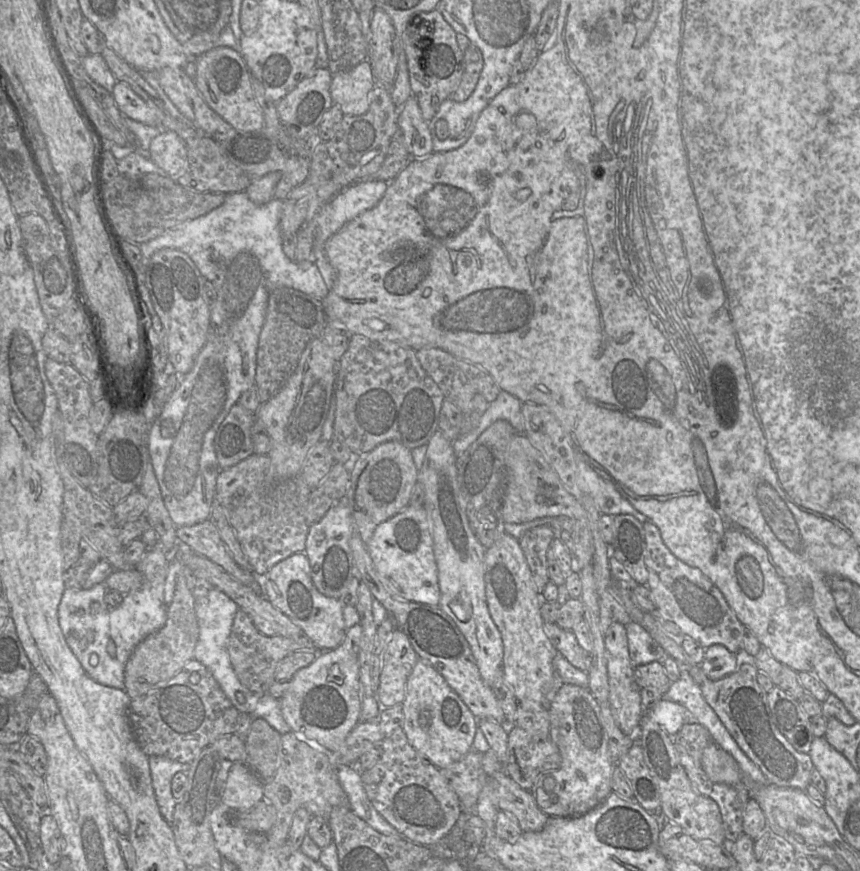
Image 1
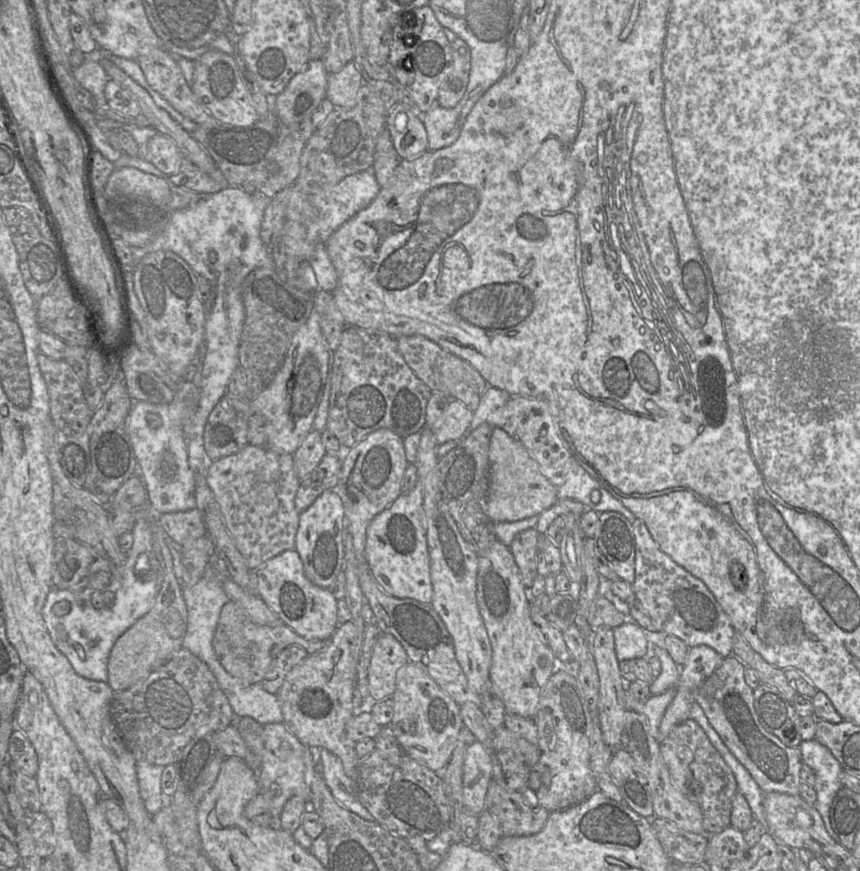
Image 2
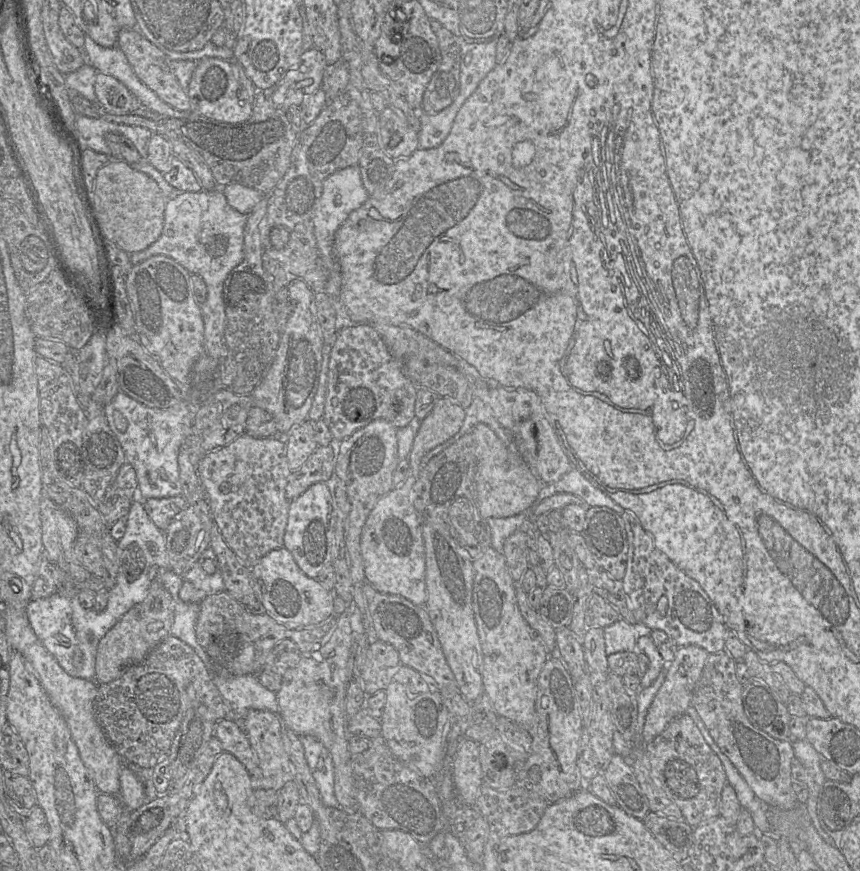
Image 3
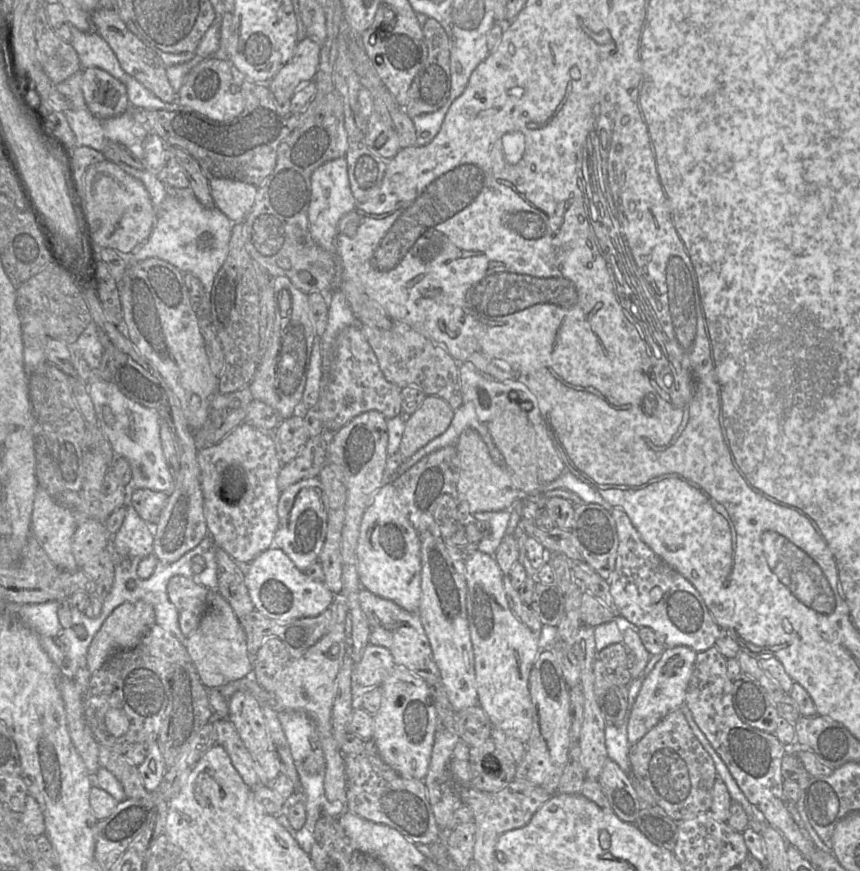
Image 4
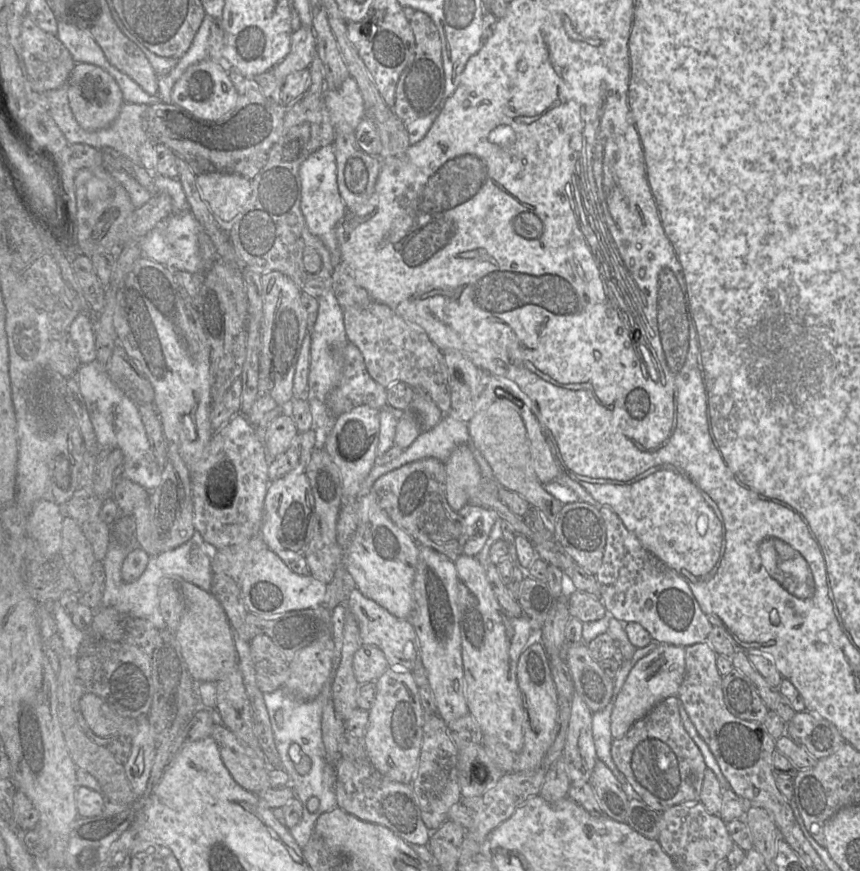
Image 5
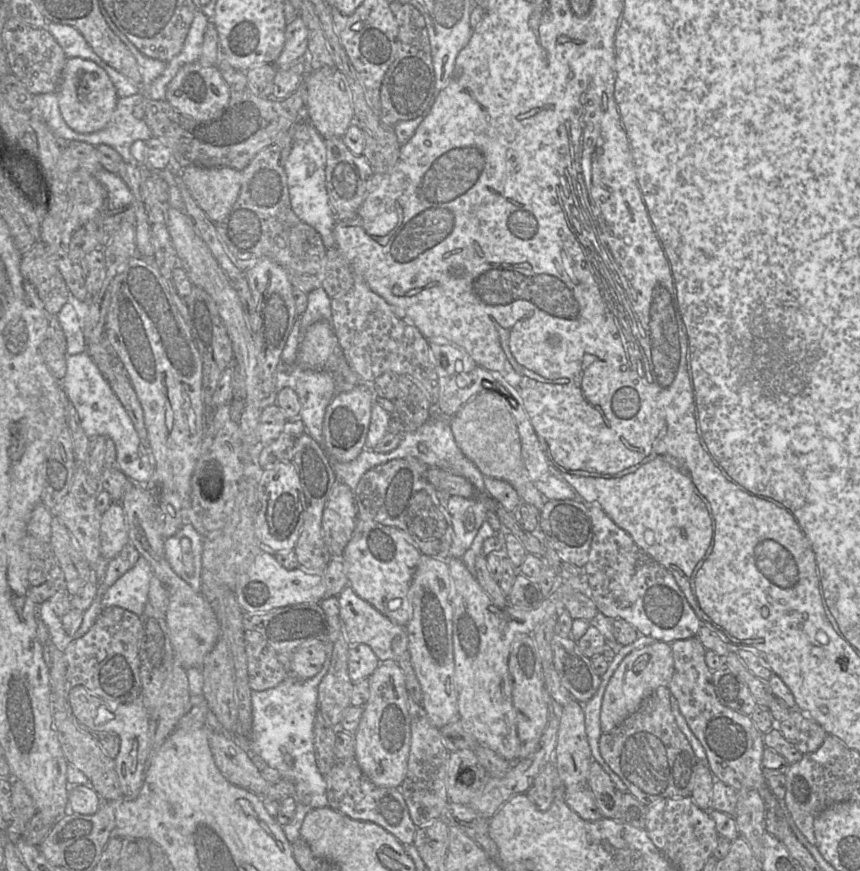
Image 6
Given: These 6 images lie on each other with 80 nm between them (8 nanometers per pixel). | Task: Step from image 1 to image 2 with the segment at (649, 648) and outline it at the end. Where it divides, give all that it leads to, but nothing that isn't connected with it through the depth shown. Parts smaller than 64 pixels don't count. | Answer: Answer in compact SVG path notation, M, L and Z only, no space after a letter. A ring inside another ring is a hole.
M624 622L622 625L613 628L613 633L615 651L620 662L634 658L647 660L655 656L653 650L648 648L649 640L646 630L641 627Z

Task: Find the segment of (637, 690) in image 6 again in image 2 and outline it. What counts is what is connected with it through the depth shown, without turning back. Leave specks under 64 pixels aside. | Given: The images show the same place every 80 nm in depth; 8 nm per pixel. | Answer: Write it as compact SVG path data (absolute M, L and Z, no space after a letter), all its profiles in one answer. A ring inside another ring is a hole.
M706 645L690 648L686 662L681 665L680 677L674 688L674 698L660 722L658 741L661 742L673 727L690 718L690 709L697 688L712 675L723 659Z

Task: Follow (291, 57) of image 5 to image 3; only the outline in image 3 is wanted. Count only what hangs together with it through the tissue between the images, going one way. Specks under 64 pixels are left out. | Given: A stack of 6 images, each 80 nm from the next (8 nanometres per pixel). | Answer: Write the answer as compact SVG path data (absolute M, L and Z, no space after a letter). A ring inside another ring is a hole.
M317 48L303 51L300 64L289 70L271 91L274 105L282 110L296 107L304 97L320 89L323 83L325 57Z

